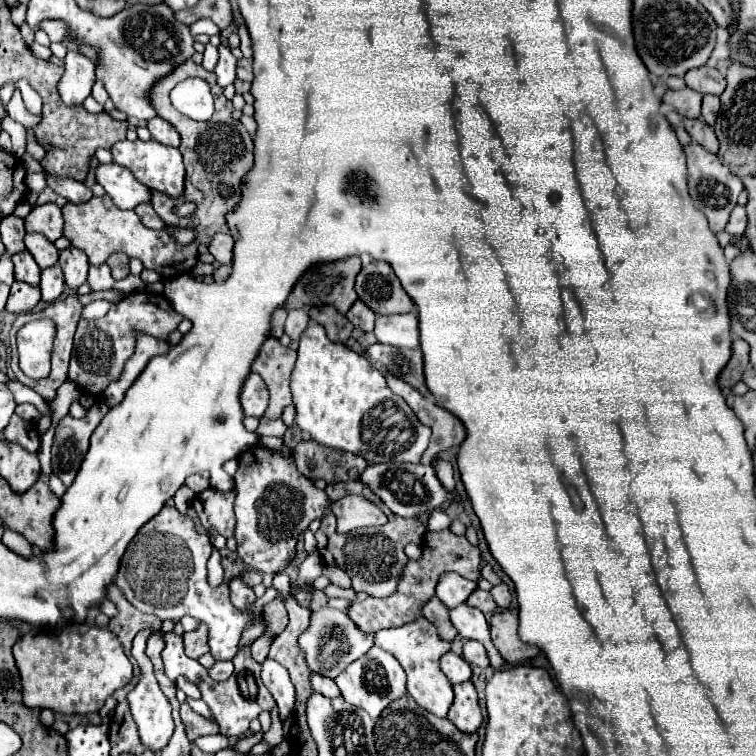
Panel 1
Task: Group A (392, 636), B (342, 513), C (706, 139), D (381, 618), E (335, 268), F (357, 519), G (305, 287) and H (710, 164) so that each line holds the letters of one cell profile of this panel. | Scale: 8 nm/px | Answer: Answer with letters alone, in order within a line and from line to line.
A
B F
C
D
E G
H

